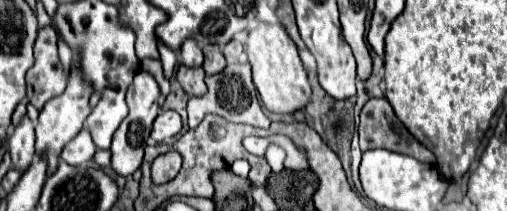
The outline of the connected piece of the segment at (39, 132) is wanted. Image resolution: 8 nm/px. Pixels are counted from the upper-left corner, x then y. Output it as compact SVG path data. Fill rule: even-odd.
M74 63L70 75L68 75L68 85L66 85L66 91L58 97L52 97L52 101L48 101L44 105L44 109L40 111L40 117L38 117L38 125L36 125L36 155L44 153L46 155L46 161L48 161L48 175L52 175L56 171L56 165L58 165L58 157L60 157L60 151L62 147L78 135L78 131L82 129L86 117L90 115L90 105L88 105L88 99L90 99L90 87L88 83L82 79L80 75L80 67L78 63Z

